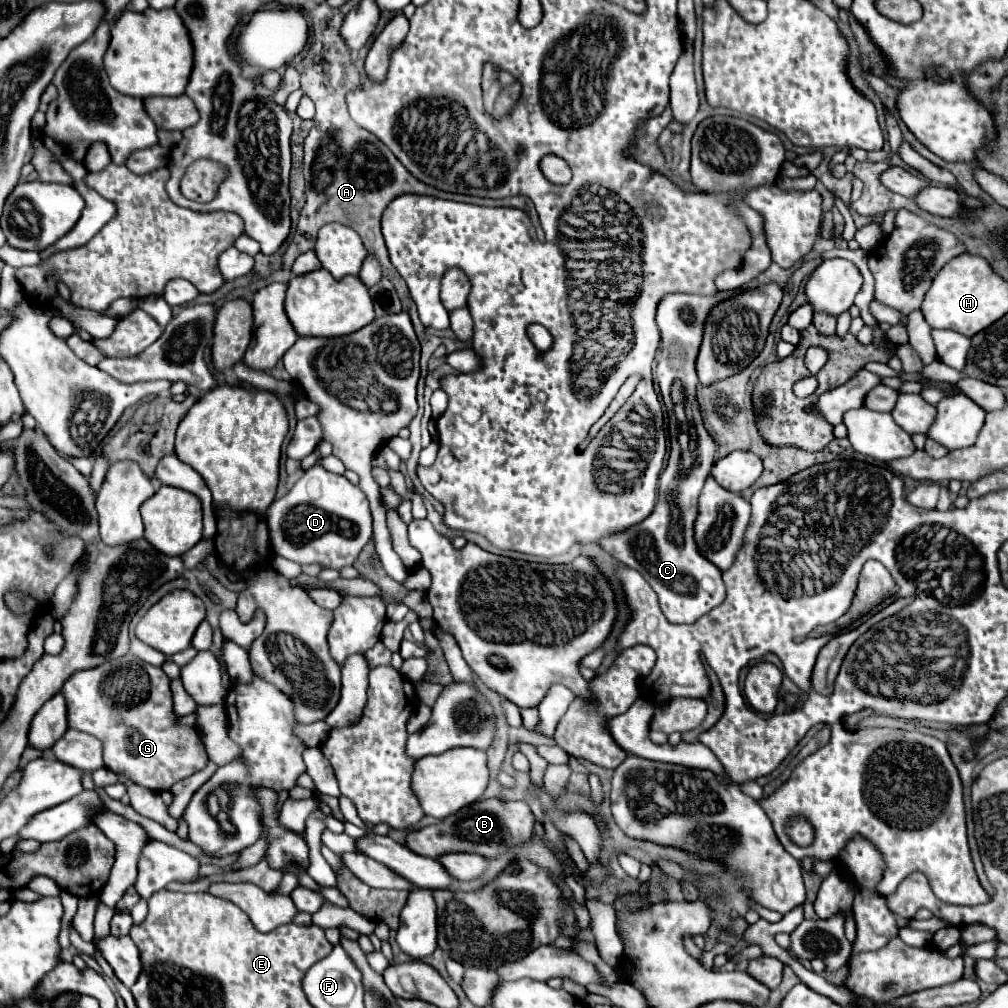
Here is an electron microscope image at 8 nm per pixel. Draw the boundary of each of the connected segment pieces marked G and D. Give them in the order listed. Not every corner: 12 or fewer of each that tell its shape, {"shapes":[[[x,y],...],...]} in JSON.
{"shapes":[[[126,654],[66,680],[70,728],[154,792],[208,764],[170,678]],[[316,464],[266,512],[272,550],[352,566],[372,538],[358,486]]]}

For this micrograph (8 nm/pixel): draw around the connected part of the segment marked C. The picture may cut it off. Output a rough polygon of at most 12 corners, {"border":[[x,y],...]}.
{"border":[[744,288],[668,294],[656,376],[672,442],[642,522],[600,540],[672,624],[726,598],[692,538],[716,442],[696,400],[712,308]]}

